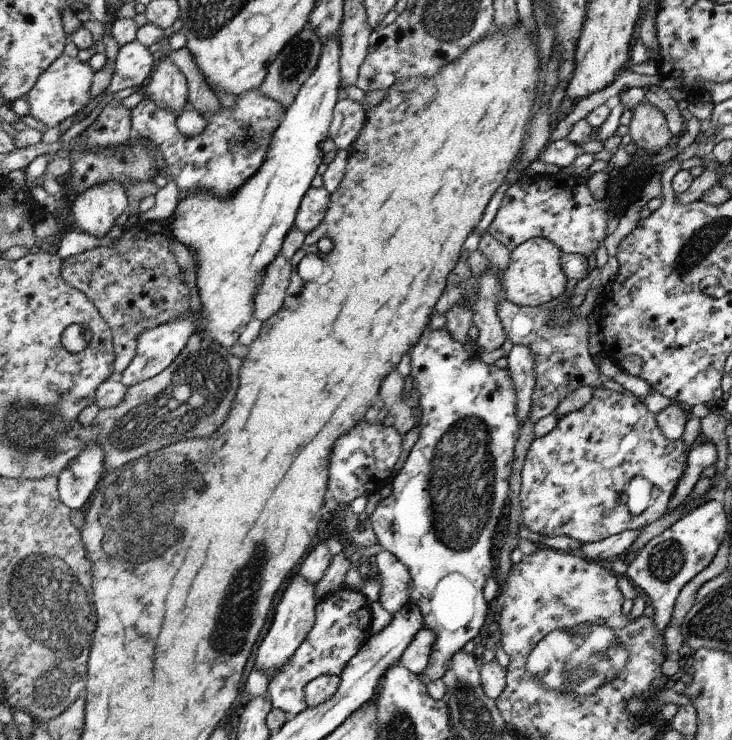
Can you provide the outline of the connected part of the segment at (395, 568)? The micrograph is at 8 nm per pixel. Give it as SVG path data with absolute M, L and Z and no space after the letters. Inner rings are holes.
M380 551L374 558L381 579L379 602L384 610L396 614L408 604L410 592L407 582L410 580L408 568L391 552Z

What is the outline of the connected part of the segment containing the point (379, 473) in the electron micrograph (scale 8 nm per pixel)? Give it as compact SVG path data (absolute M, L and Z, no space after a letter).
M369 411L346 434L342 434L328 458L328 482L326 486L327 497L332 497L338 503L348 504L358 497L368 497L374 492L380 492L384 486L392 485L396 474L394 466L402 452L402 439L404 436L394 428L385 426L382 420L376 420L372 411Z

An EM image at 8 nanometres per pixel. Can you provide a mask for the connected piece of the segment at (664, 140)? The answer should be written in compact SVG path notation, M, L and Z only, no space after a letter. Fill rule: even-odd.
M639 104L632 109L632 114L634 116L629 124L629 135L639 150L656 155L674 140L666 117L653 104Z

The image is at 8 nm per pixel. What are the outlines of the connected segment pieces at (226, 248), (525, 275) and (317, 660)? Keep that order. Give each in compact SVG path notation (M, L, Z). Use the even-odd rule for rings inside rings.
M338 35L322 42L322 54L314 74L302 84L296 94L294 104L285 111L281 123L272 134L266 158L254 176L250 176L232 196L218 198L206 192L196 192L179 200L170 221L171 234L175 240L184 244L191 252L196 252L196 286L202 309L196 317L194 328L210 340L216 340L220 346L231 348L240 338L243 328L253 318L254 301L260 283L263 281L268 265L281 254L284 238L294 227L295 216L302 198L308 188L312 187L312 179L316 176L318 166L322 164L325 154L322 142L329 137L334 106L340 99L340 40Z
M542 237L527 240L517 246L510 253L510 262L502 278L506 300L518 306L539 306L558 298L565 292L569 281L560 264L561 256L560 248L554 242Z
M343 583L340 588L324 596L316 605L316 618L312 630L292 658L272 676L268 692L273 708L284 710L286 714L300 714L306 709L304 704L304 686L317 676L341 676L348 661L360 650L360 647L371 636L370 605L366 596L358 589L350 588Z

